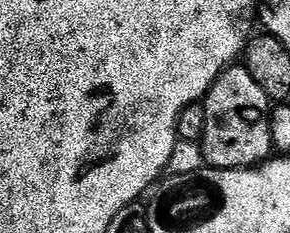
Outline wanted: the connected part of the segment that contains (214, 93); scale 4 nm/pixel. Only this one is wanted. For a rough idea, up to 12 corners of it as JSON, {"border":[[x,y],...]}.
{"border":[[246,67],[202,102],[204,162],[250,169],[272,156],[273,102]]}

